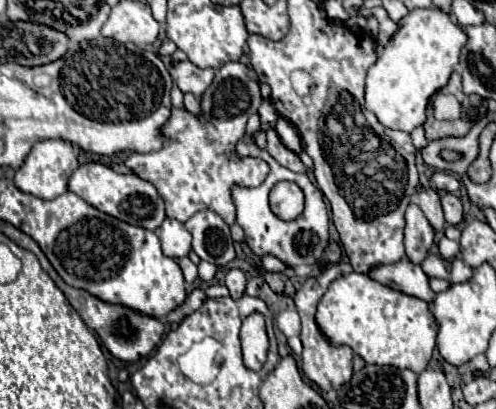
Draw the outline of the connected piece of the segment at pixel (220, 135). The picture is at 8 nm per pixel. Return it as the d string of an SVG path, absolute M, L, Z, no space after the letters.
M227 62L217 70L207 92L203 92L201 112L191 114L183 108L171 108L169 120L161 126L163 148L149 154L131 152L125 166L159 190L169 218L187 222L199 210L213 210L231 226L235 224L231 188L235 184L243 188L259 186L269 172L267 162L251 156L241 158L235 152L235 144L245 136L247 118L257 112L259 104L261 94L255 72L241 62Z

